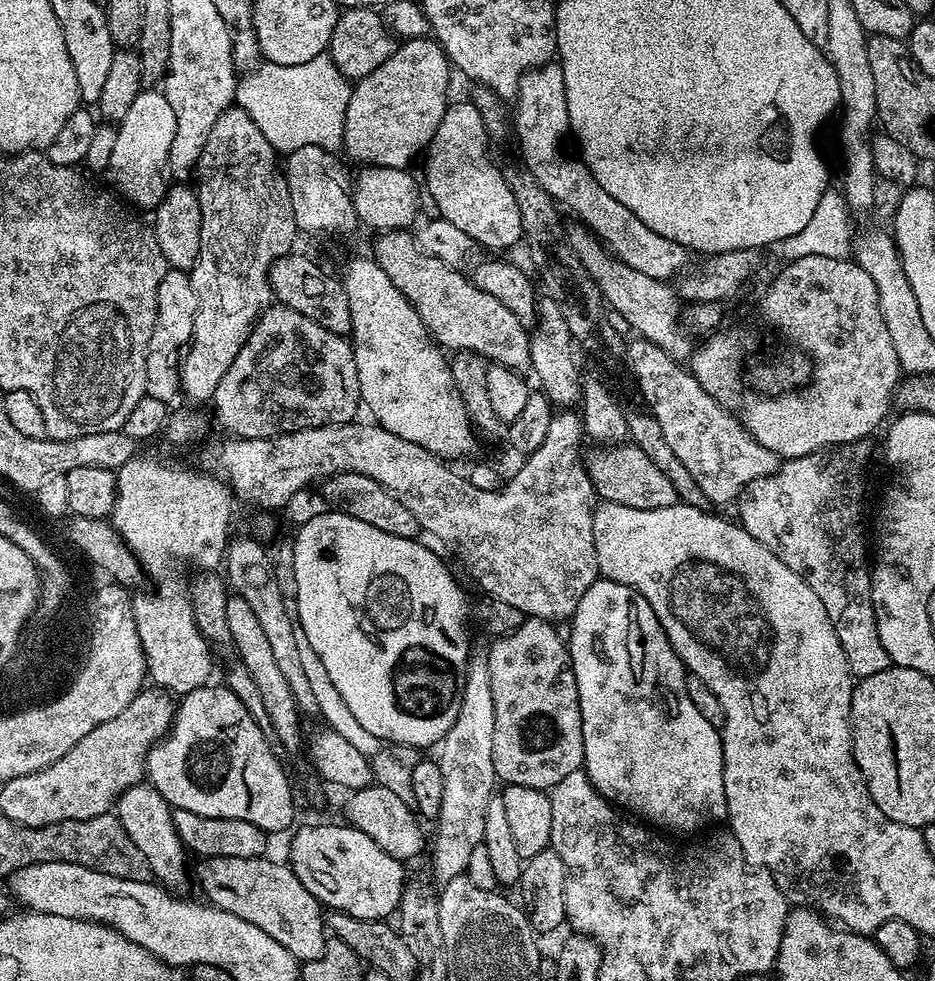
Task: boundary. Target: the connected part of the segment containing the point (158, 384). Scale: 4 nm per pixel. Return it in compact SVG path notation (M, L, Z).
M169 268L158 282L156 321L150 334L150 346L146 354L146 393L158 398L158 402L171 405L175 396L181 395L180 361L182 353L192 341L194 318L198 314L198 294L194 294L191 275L178 268Z

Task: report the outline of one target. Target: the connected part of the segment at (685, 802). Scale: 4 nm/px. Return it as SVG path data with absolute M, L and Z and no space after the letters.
M597 578L588 587L586 594L582 594L582 602L578 602L576 613L570 618L571 624L572 640L570 636L567 645L568 652L572 655L574 678L578 682L578 702L582 714L582 746L584 747L582 768L588 773L590 782L607 800L612 801L613 805L619 806L621 809L623 809L622 807L629 808L630 811L645 816L645 818L640 818L657 829L669 828L672 832L696 832L699 828L714 823L715 820L723 821L727 817L728 811L726 810L726 794L724 793L724 755L722 754L720 729L715 728L710 722L706 722L706 718L702 718L702 710L698 710L698 706L694 706L694 702L690 702L688 676L684 663L678 658L678 654L674 654L674 646L670 646L650 602L646 602L646 598L642 598L642 594L638 594L630 586L622 586L613 580Z

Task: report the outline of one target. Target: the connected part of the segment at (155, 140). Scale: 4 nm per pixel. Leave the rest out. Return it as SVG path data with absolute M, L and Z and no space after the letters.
M142 90L130 105L126 118L118 121L116 132L114 151L111 152L106 171L107 178L112 179L111 187L129 205L137 204L140 208L155 210L166 191L164 176L166 180L170 142L174 142L176 133L174 110L170 107L170 102L166 102L163 91Z

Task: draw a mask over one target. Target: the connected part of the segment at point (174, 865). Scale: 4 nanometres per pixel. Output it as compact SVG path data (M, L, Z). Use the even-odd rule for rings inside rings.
M141 782L121 792L114 805L114 815L122 822L126 834L130 834L134 846L138 846L142 854L146 854L153 877L163 887L176 890L187 876L189 879L190 868L184 865L186 849L174 830L172 808L166 802L166 798L162 798L162 794L158 794L158 790L154 790L151 784Z

